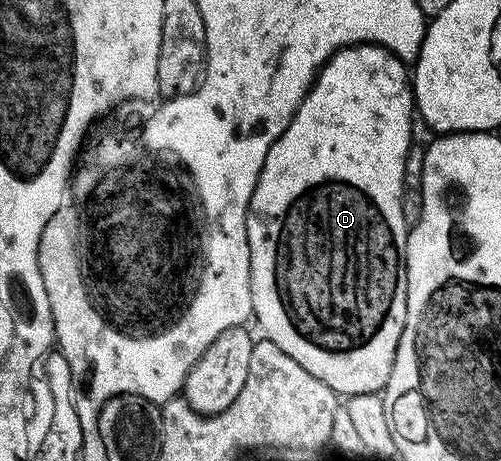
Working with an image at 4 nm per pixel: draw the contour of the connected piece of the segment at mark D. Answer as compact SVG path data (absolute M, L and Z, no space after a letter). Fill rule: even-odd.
M364 43L362 45L348 45L346 49L339 49L326 63L323 64L316 77L314 85L307 90L306 99L299 104L299 109L292 117L289 127L280 135L269 147L269 155L265 155L265 163L259 172L259 178L255 184L253 195L249 199L247 208L247 242L249 243L249 267L251 268L251 308L253 310L254 320L259 320L259 325L263 328L262 336L266 340L277 343L289 359L297 359L309 375L321 379L336 393L336 395L361 395L362 393L379 393L387 386L389 375L393 371L393 359L397 355L397 343L401 339L401 331L405 327L405 311L407 310L407 235L409 228L405 223L405 217L402 214L402 195L405 188L403 181L403 168L407 165L407 148L411 145L411 115L413 117L413 94L412 86L409 84L409 69L399 58L394 57L390 49L383 49L379 45Z

